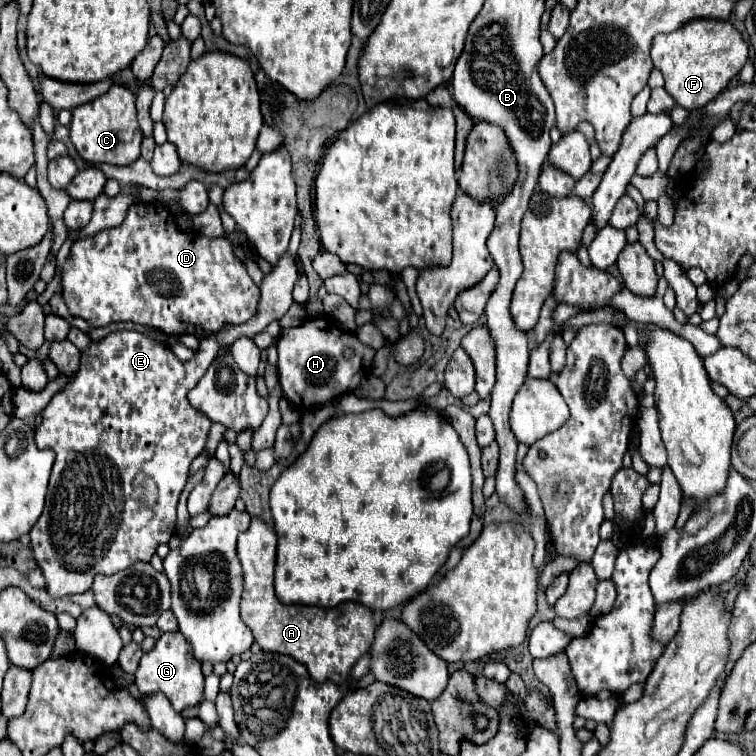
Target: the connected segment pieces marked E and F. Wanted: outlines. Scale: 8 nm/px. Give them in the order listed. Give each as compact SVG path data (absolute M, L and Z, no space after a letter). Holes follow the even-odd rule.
M113 332L109 336L105 336L103 340L99 342L91 342L91 346L81 352L81 366L79 366L79 372L75 374L75 378L69 382L69 386L55 394L51 398L51 402L47 404L47 408L43 410L43 422L39 424L37 432L35 432L35 440L37 440L37 446L39 448L51 448L57 458L55 458L55 464L53 464L53 472L51 472L51 480L49 480L49 490L47 490L47 500L45 500L45 510L41 514L41 518L37 520L37 524L33 526L31 530L31 548L33 548L33 554L35 554L35 560L47 580L47 592L55 598L61 598L61 596L73 596L73 594L81 594L85 590L91 588L93 584L93 576L95 574L105 574L105 576L111 576L115 572L121 572L125 568L129 568L131 564L135 562L149 562L151 556L155 554L157 546L159 544L167 544L169 538L175 534L175 522L177 522L177 504L179 504L179 496L185 488L185 482L187 482L187 476L189 476L189 466L191 462L203 452L203 446L207 442L207 434L209 434L209 428L211 428L211 422L201 414L197 412L189 402L187 402L187 394L191 388L197 386L199 378L205 374L207 366L213 362L213 358L217 356L219 352L219 342L215 340L215 336L211 338L203 338L201 340L201 348L199 352L189 360L189 362L181 362L175 358L175 354L165 346L165 344L159 344L159 342L153 342L149 340L147 336L139 334L139 332ZM139 472L145 472L149 478L155 480L157 484L157 490L159 490L159 496L157 496L157 504L155 506L145 506L141 504L139 500L135 500L131 496L133 492L133 480L137 478Z
M697 18L671 34L659 34L653 40L651 60L663 72L665 90L685 110L697 110L709 104L745 66L749 46L729 20Z

